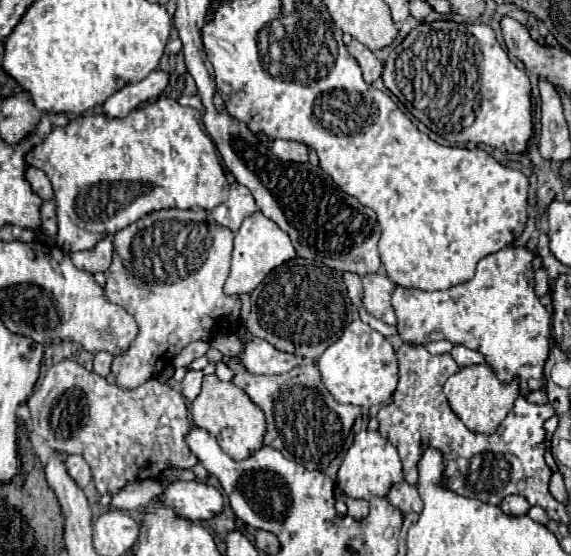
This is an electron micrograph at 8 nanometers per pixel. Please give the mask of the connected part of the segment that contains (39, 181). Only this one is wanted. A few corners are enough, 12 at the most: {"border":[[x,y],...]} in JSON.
{"border":[[26,169],[26,179],[42,201],[54,197],[44,171]]}

